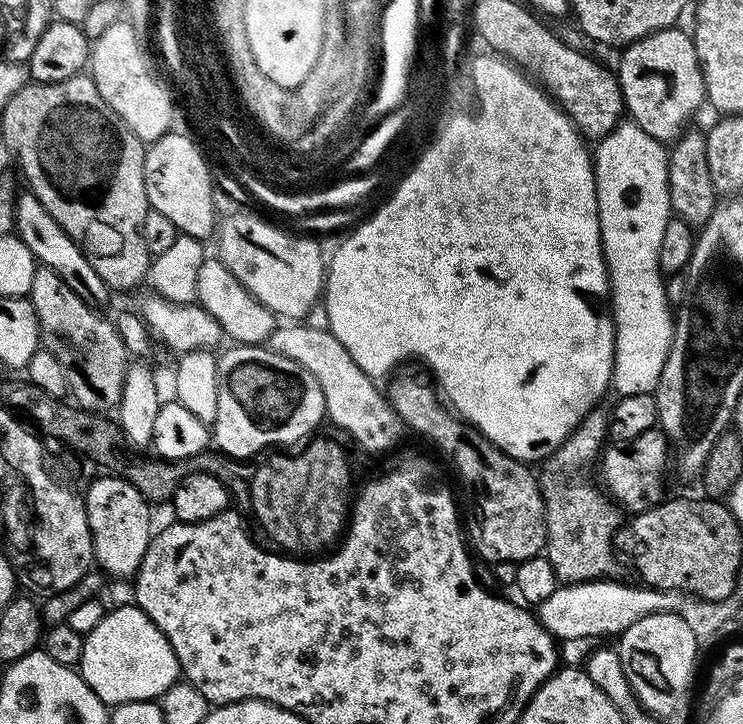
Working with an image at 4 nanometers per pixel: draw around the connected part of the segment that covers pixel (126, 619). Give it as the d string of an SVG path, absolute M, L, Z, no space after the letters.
M131 603L105 611L102 622L86 633L78 671L98 694L102 703L115 706L122 702L156 700L182 676L180 663L162 630L150 622L141 608Z

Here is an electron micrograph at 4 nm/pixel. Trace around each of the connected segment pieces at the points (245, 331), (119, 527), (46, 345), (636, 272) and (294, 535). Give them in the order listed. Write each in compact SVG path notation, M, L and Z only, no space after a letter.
M206 258L198 269L195 303L204 308L214 322L218 322L221 333L227 339L228 336L232 339L229 341L240 346L263 345L278 327L276 313L258 302L258 298L254 298L254 294L250 294L250 290L246 290L246 286L242 286L242 282L238 282L238 278L234 278L234 274L230 274L230 270L218 258Z
M100 474L83 493L84 509L90 522L90 534L94 546L94 564L99 571L112 576L135 577L142 558L154 535L152 512L148 501L134 490L130 481L115 474Z
M40 266L34 274L34 286L30 286L27 299L34 306L34 314L38 318L38 330L43 351L54 354L60 365L64 367L64 373L68 375L68 391L71 399L87 412L108 414L119 405L122 398L122 388L126 382L126 370L130 363L130 355L123 344L123 339L111 319L104 317L103 311L91 308L54 270Z
M631 122L618 123L595 146L597 148L594 148L592 165L598 194L598 222L604 261L608 267L612 325L616 327L610 388L613 393L616 391L617 397L655 393L662 366L666 366L666 358L670 354L674 327L674 308L664 293L666 276L661 272L658 262L658 250L662 250L662 234L666 234L666 226L673 215L668 189L668 152L665 145L650 138L646 130Z
M309 439L303 445L305 448L293 456L272 456L265 464L257 463L252 473L252 516L277 544L273 545L288 554L323 553L327 544L335 545L341 539L350 516L350 497L354 487L348 456L334 441L316 439Z

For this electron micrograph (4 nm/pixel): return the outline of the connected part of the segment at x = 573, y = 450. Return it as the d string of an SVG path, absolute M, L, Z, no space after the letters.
M597 406L587 412L581 418L580 425L553 450L547 460L543 461L541 468L544 469L539 469L538 472L540 492L544 496L544 517L548 527L546 555L550 566L554 566L554 574L559 578L561 585L581 584L587 580L602 580L617 575L618 552L614 547L614 541L616 533L622 528L622 509L599 487L596 489L588 477L597 467L608 440L608 412L602 409L603 407Z

